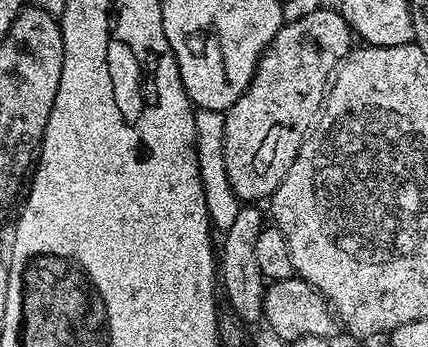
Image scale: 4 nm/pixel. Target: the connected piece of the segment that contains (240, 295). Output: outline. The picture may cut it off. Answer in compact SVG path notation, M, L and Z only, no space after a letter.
M254 204L242 206L233 219L233 227L229 227L222 234L223 246L217 249L217 281L221 286L221 293L227 296L230 312L236 313L244 326L260 324L263 321L263 291L265 279L261 275L261 267L257 267L257 258L254 257L254 247L257 244L257 235L265 228L265 213Z

